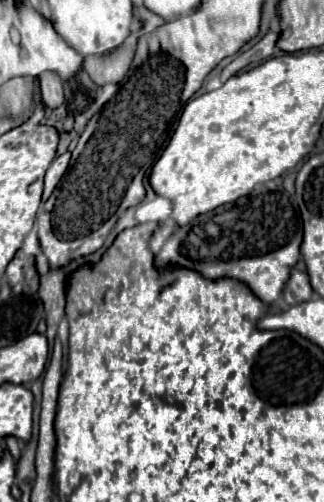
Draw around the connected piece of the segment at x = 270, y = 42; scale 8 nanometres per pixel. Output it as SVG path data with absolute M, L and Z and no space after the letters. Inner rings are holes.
M276 31L266 33L254 47L250 47L250 49L244 51L242 55L238 55L232 63L228 63L228 65L222 69L220 81L224 83L226 79L230 79L232 75L236 75L238 71L242 71L244 67L248 67L250 63L254 65L254 63L262 63L262 61L266 61L266 59L270 59L270 57L283 55L283 51L276 49L276 39L278 39L278 33L276 33Z

